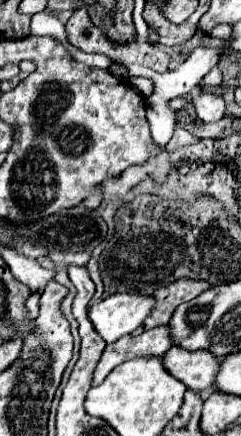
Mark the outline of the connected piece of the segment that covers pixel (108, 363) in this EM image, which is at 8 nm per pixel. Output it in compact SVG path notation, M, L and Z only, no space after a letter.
M168 324L146 330L140 336L124 336L114 344L106 346L96 366L92 384L98 386L108 376L108 372L112 372L126 360L132 360L136 356L162 356L164 352L168 352L168 348L172 348L172 338L168 336Z

